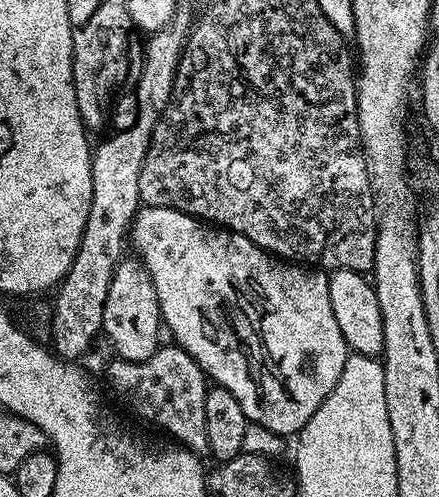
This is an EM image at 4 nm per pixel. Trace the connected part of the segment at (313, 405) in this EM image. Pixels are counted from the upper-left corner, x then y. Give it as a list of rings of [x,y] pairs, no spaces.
[[[142,206],[133,218],[131,226],[131,247],[144,263],[147,273],[151,273],[151,281],[155,285],[155,293],[159,297],[159,309],[164,326],[173,334],[172,342],[181,347],[201,366],[206,376],[216,386],[226,387],[235,396],[235,401],[243,405],[243,413],[250,423],[258,423],[271,429],[282,437],[296,436],[311,421],[311,413],[319,409],[319,405],[335,389],[339,377],[343,373],[343,365],[349,359],[351,350],[344,341],[339,324],[335,321],[334,310],[331,309],[331,298],[328,292],[329,275],[321,269],[310,269],[305,265],[298,265],[286,261],[276,255],[268,254],[261,247],[257,247],[247,237],[234,231],[226,231],[214,224],[206,223],[193,215],[175,210],[174,207]]]

